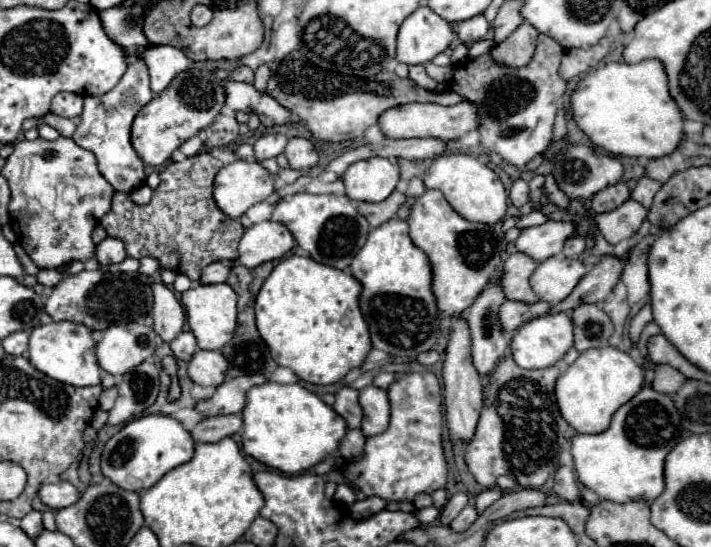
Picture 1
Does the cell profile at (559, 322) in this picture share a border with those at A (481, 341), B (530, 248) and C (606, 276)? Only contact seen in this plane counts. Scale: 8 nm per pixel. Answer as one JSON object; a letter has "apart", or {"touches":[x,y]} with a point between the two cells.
{"A":{"touches":[509,343]},"B":"apart","C":{"touches":[559,311]}}

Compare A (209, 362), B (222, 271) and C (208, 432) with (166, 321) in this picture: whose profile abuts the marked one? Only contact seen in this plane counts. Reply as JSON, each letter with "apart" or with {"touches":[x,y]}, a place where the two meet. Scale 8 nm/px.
{"A":"apart","B":"apart","C":"apart"}

